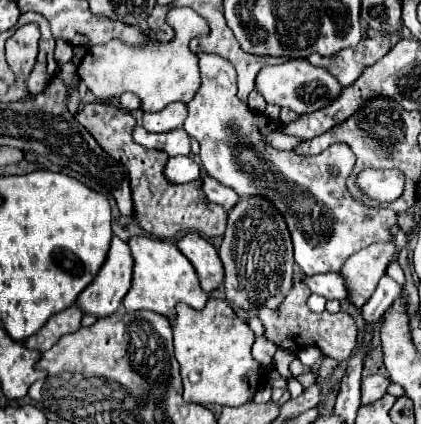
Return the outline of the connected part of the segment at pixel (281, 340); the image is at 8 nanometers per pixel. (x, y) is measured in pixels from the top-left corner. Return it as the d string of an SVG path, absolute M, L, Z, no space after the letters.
M295 278L295 284L291 288L291 292L287 294L287 298L279 304L277 310L271 308L261 308L259 310L259 320L265 326L265 336L275 342L279 348L287 348L287 340L295 338L295 336L305 336L305 340L313 346L319 346L321 352L325 356L342 362L347 360L357 346L358 329L355 326L355 320L345 314L345 312L337 312L337 314L329 314L327 310L321 314L315 314L309 310L307 306L307 298L309 298L311 290L305 288L305 284L301 282L301 278Z

